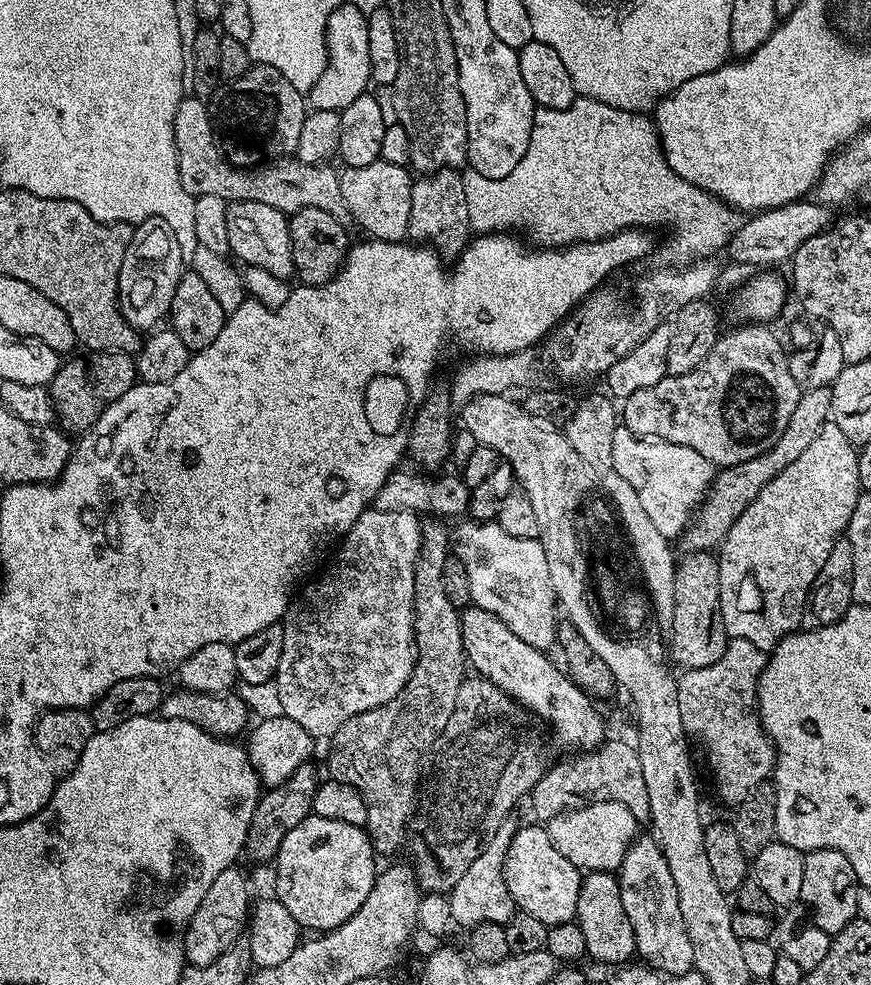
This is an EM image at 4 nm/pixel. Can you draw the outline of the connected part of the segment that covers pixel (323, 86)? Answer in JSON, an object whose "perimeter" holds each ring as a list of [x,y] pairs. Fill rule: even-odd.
{"perimeter":[[[345,2],[330,14],[326,22],[326,46],[328,47],[328,65],[322,70],[322,78],[306,93],[306,100],[315,111],[334,110],[343,112],[354,98],[369,91],[372,84],[370,74],[370,38],[366,38],[368,18],[360,8]]]}

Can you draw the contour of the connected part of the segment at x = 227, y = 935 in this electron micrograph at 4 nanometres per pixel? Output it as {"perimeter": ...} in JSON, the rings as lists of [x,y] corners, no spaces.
{"perimeter":[[[236,866],[227,868],[214,878],[210,890],[206,890],[206,898],[202,898],[202,906],[198,906],[198,910],[194,910],[194,918],[190,918],[190,926],[184,932],[184,958],[193,968],[210,966],[210,962],[241,939],[249,923],[248,880],[238,869]]]}

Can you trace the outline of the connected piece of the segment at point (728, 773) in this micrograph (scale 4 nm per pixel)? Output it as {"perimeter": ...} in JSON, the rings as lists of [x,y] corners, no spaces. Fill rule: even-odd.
{"perimeter":[[[729,639],[726,650],[722,654],[722,658],[718,658],[718,662],[714,662],[712,666],[702,666],[701,668],[689,668],[677,679],[678,686],[678,714],[682,714],[682,726],[685,733],[689,737],[692,736],[696,740],[700,740],[702,747],[708,751],[708,764],[712,767],[712,776],[716,779],[716,784],[720,787],[720,796],[728,804],[740,804],[763,780],[767,781],[772,775],[773,768],[776,767],[776,747],[772,745],[772,739],[764,732],[764,727],[760,721],[760,710],[756,707],[756,682],[760,679],[762,670],[766,663],[765,649],[756,648],[754,642],[746,642],[745,640]]]}

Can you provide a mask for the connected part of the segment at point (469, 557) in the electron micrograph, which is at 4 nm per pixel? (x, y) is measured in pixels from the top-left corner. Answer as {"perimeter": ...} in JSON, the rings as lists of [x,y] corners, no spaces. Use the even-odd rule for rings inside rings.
{"perimeter":[[[471,518],[465,521],[457,526],[456,532],[454,528],[454,552],[470,577],[472,604],[506,622],[522,642],[538,651],[555,649],[558,644],[558,605],[554,586],[550,586],[546,550],[542,550],[540,541],[514,538],[495,522],[477,522]]]}

